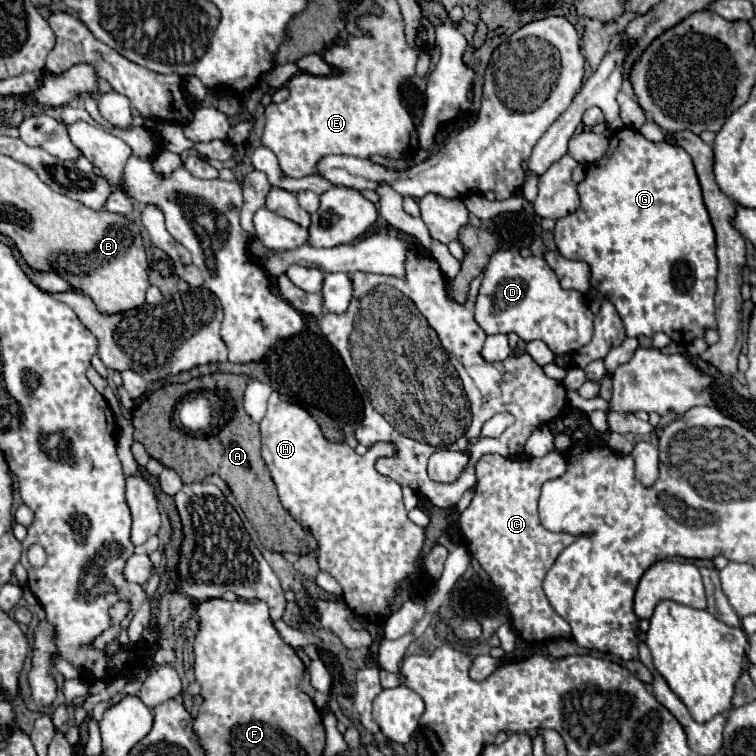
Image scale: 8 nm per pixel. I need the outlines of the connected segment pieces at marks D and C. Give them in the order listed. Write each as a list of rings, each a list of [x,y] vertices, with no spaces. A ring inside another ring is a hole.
[[[499,250],[491,256],[475,302],[475,320],[487,334],[515,332],[523,342],[543,340],[555,354],[565,354],[591,340],[593,318],[583,294],[563,290],[541,256],[521,258],[517,250]]]
[[[551,450],[543,458],[503,458],[499,454],[487,454],[477,462],[475,470],[479,484],[469,508],[459,520],[469,552],[503,592],[511,624],[523,640],[541,642],[569,638],[571,628],[551,608],[541,582],[559,552],[575,538],[571,534],[553,534],[545,530],[537,516],[537,500],[543,482],[565,474],[563,454],[557,450]]]

